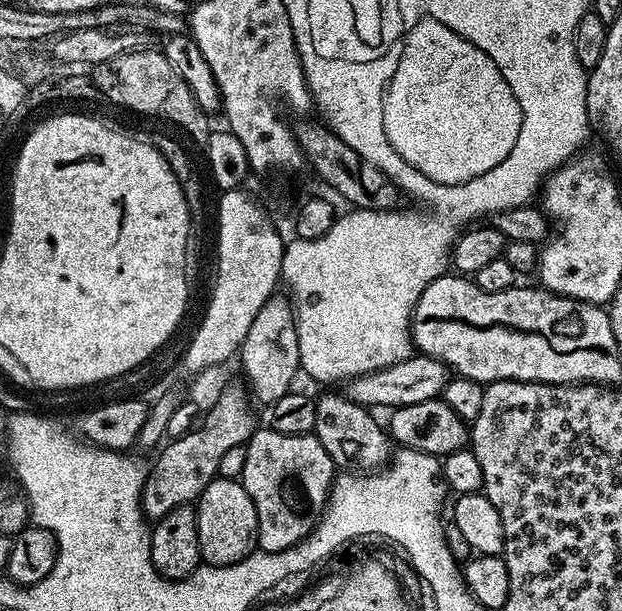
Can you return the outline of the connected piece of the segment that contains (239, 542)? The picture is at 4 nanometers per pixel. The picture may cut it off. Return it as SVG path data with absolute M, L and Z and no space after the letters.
M220 476L214 478L211 484L207 484L207 488L203 488L195 503L195 509L202 563L227 566L253 553L257 546L255 504L251 504L251 496L247 496L238 479Z

